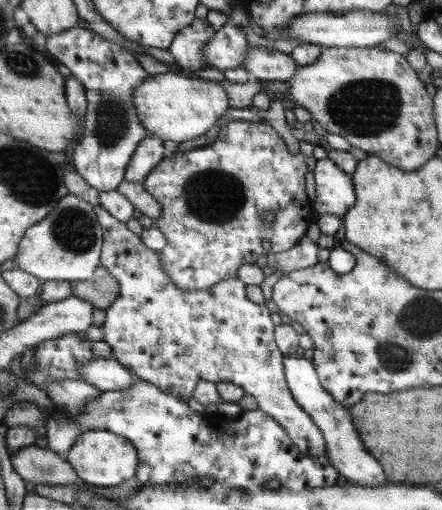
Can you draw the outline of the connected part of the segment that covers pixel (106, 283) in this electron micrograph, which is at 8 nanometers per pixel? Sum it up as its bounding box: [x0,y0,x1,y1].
[70,266,121,309]

